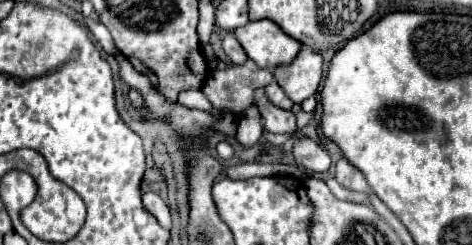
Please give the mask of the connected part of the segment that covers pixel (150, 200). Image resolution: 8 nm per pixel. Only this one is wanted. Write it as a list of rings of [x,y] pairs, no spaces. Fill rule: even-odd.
[[[154,192],[144,193],[142,195],[142,203],[145,209],[156,216],[155,218],[163,228],[171,229],[172,219],[169,207],[158,194]]]

